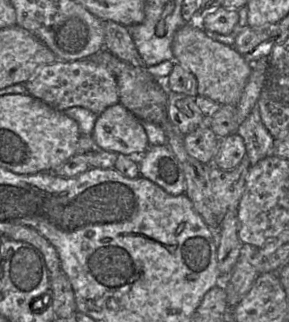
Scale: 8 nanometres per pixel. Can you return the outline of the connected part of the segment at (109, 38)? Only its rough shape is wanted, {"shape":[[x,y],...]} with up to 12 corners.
{"shape":[[103,21],[105,49],[146,70],[129,29]]}

